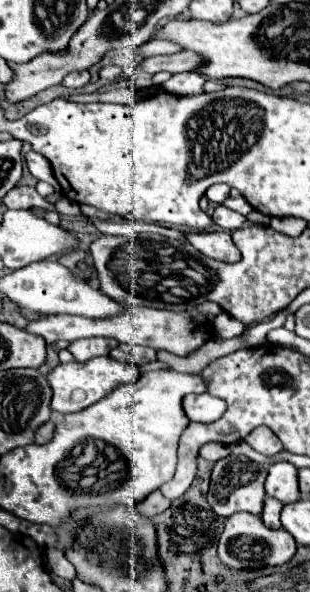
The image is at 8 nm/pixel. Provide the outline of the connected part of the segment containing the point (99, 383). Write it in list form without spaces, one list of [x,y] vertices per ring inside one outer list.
[[[95,358],[89,362],[69,362],[69,364],[59,364],[55,366],[49,374],[47,374],[47,382],[53,388],[53,400],[51,400],[51,408],[67,414],[67,412],[79,412],[91,404],[95,404],[97,400],[101,400],[103,396],[107,396],[109,390],[113,390],[119,384],[131,384],[133,380],[137,380],[139,376],[139,368],[131,362],[117,362],[113,358]]]

